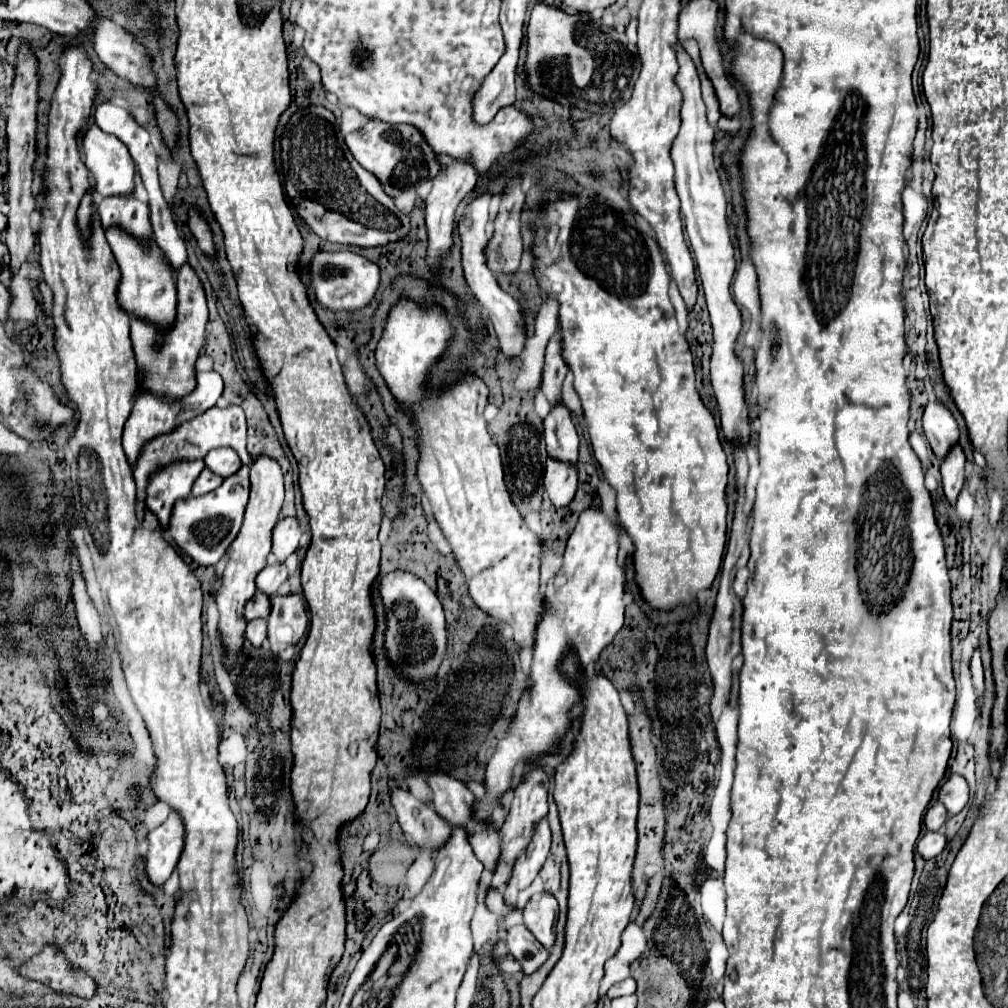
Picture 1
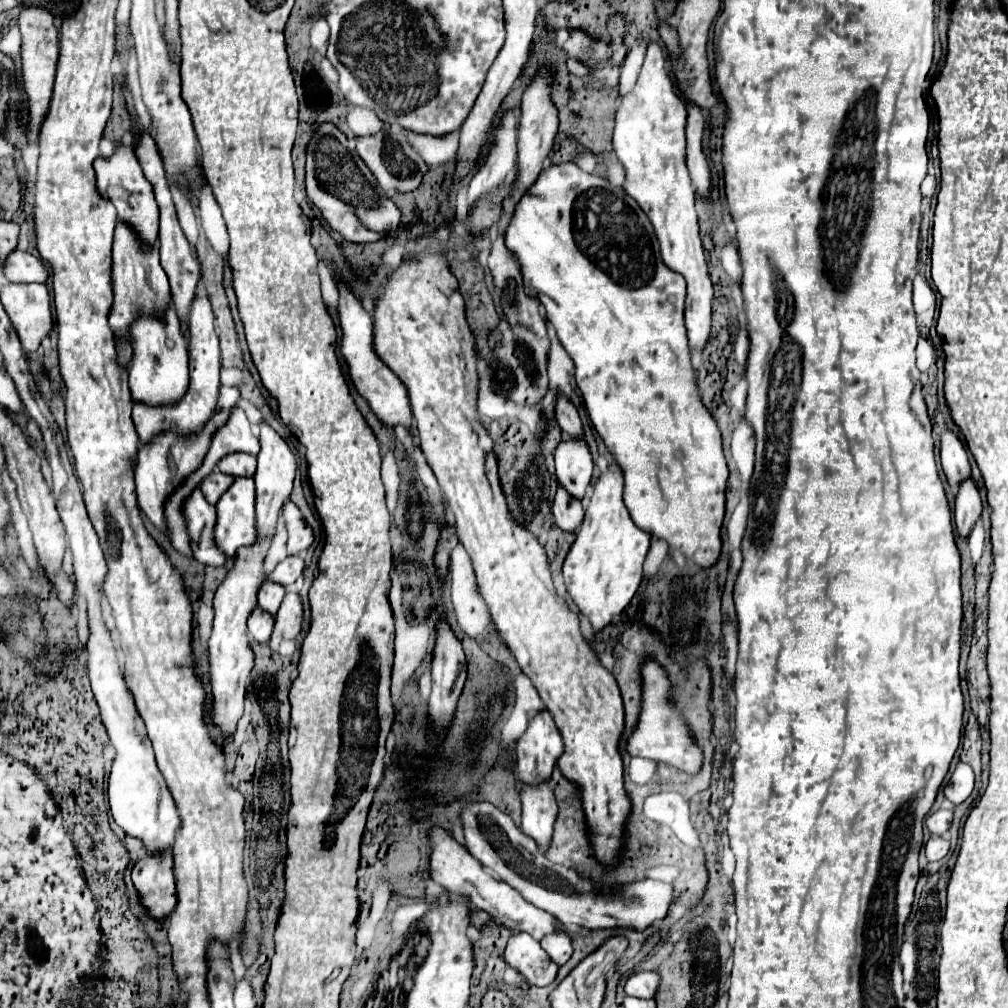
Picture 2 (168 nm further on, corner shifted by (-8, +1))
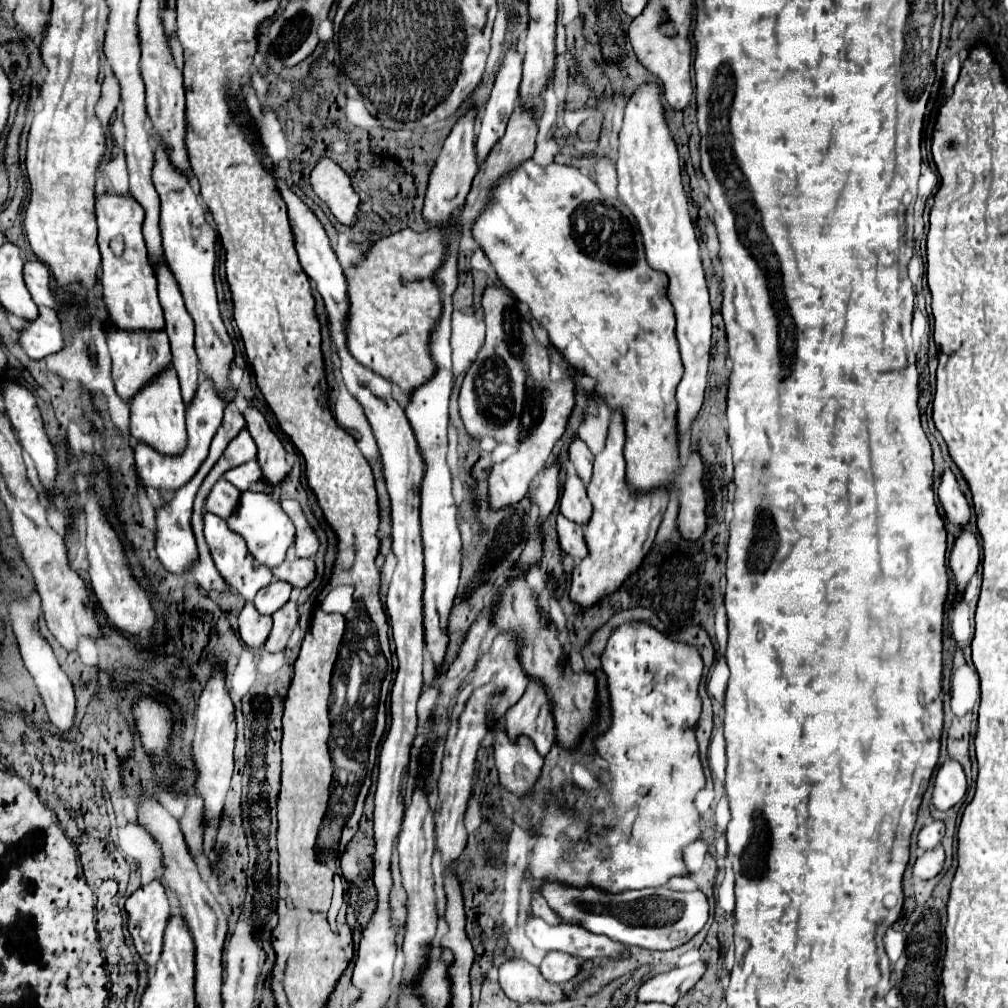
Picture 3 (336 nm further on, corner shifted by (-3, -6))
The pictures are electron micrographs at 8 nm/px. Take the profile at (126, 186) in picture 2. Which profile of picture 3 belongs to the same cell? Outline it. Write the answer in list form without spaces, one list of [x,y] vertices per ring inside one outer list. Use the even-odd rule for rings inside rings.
[[[105,193],[97,197],[97,223],[99,223],[99,249],[101,249],[101,283],[103,283],[103,307],[113,323],[121,331],[163,331],[163,309],[157,297],[157,279],[149,267],[147,247],[141,233],[143,207],[133,197],[121,197]]]

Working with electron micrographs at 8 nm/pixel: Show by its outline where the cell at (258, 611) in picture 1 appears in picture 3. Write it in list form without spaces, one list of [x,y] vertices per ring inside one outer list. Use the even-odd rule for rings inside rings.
[[[273,581],[273,583],[269,583],[265,589],[261,589],[255,595],[257,611],[263,613],[263,615],[275,613],[277,609],[281,609],[289,601],[291,589],[293,589],[293,585],[289,585],[287,581]]]

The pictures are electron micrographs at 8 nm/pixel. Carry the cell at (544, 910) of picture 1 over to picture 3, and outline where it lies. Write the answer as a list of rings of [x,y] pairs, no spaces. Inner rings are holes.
[[[549,951],[541,963],[541,973],[547,981],[563,985],[571,981],[581,969],[581,961],[569,953]]]

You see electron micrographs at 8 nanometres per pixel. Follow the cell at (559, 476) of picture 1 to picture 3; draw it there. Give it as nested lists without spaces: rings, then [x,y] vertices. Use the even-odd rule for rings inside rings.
[[[557,517],[557,533],[559,533],[559,543],[563,553],[571,555],[575,561],[583,561],[583,557],[589,555],[589,549],[585,545],[585,537],[583,537],[583,529],[565,519],[565,517]]]

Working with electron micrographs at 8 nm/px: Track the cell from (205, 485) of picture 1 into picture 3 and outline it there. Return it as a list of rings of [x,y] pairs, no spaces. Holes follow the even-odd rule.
[[[221,479],[221,481],[215,483],[211,495],[207,497],[205,509],[209,513],[221,517],[221,519],[227,519],[233,513],[233,509],[237,507],[239,497],[241,497],[241,491],[235,485],[231,485],[229,481]]]

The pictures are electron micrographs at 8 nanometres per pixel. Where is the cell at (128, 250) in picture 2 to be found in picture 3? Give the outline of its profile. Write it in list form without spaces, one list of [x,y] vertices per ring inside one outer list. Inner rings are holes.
[[[113,327],[107,333],[107,345],[109,345],[111,359],[113,359],[115,391],[127,405],[133,399],[133,395],[141,391],[141,387],[145,387],[149,381],[153,381],[151,377],[157,377],[157,373],[161,373],[161,369],[167,369],[171,363],[171,349],[169,349],[169,339],[167,339],[165,331],[161,331],[161,333],[145,333],[145,331],[129,333],[129,331],[119,331]]]

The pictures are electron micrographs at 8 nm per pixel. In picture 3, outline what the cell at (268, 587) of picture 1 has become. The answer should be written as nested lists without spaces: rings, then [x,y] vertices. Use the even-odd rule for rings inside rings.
[[[295,559],[295,561],[283,561],[279,567],[273,569],[275,579],[289,581],[293,587],[307,587],[315,581],[317,567],[313,559]]]

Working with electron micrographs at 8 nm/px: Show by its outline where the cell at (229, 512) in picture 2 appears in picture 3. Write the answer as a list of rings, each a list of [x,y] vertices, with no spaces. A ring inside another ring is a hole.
[[[245,491],[241,495],[241,501],[237,505],[237,509],[233,511],[233,515],[229,517],[227,525],[239,533],[245,541],[247,541],[247,547],[249,547],[249,553],[261,563],[261,565],[267,565],[267,567],[277,567],[285,561],[285,555],[287,555],[287,549],[293,545],[295,541],[295,525],[289,521],[287,513],[283,513],[281,505],[277,501],[273,501],[269,495],[265,493],[251,493],[251,491]]]

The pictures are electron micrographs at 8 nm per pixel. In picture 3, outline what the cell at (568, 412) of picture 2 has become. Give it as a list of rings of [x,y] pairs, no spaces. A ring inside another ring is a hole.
[[[573,439],[569,447],[569,459],[583,483],[589,483],[591,471],[593,471],[593,453],[587,449],[587,445],[581,439]]]

